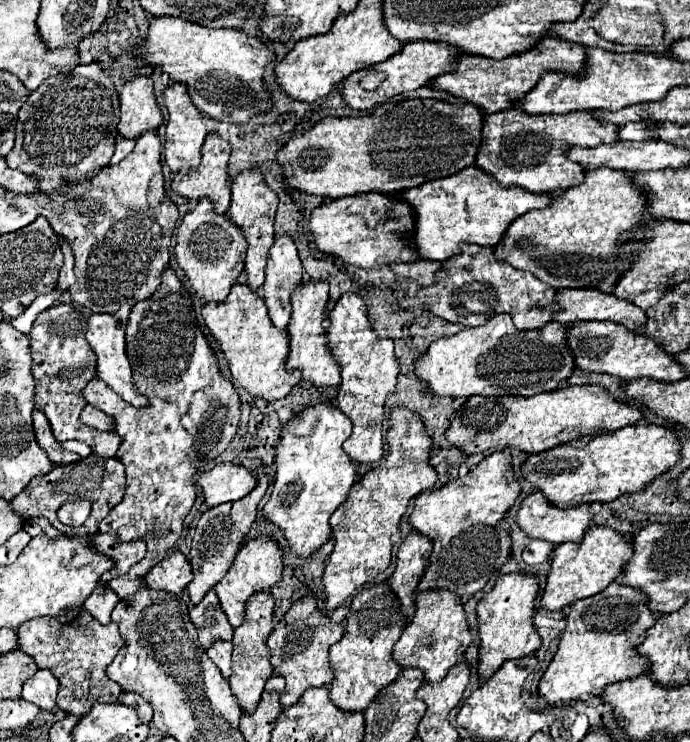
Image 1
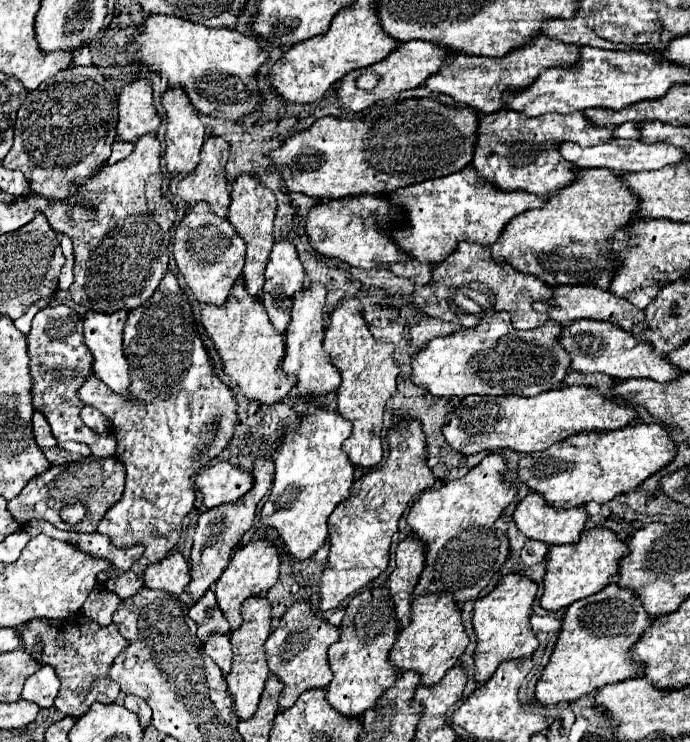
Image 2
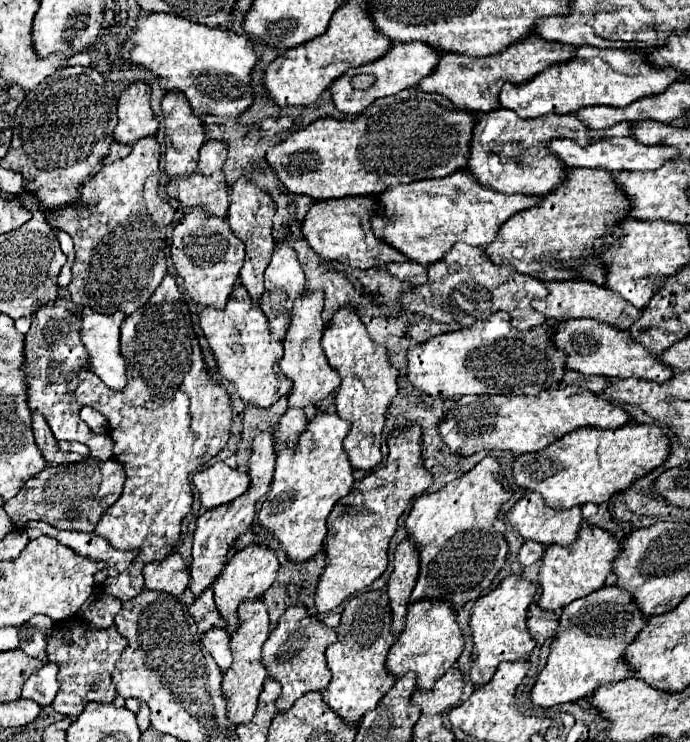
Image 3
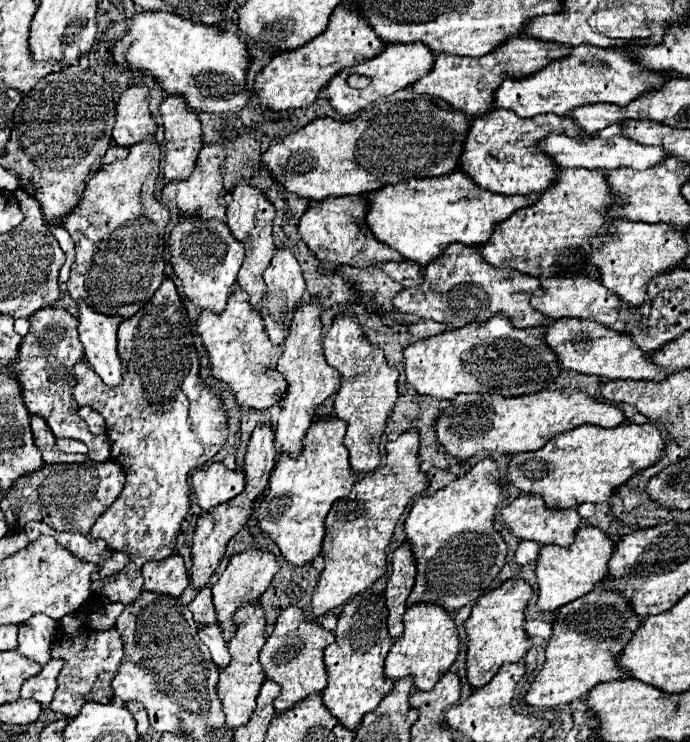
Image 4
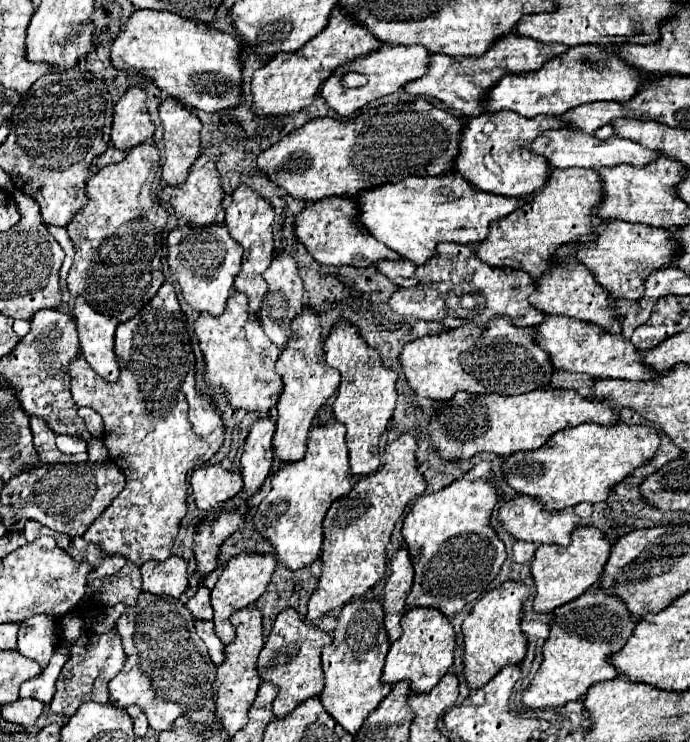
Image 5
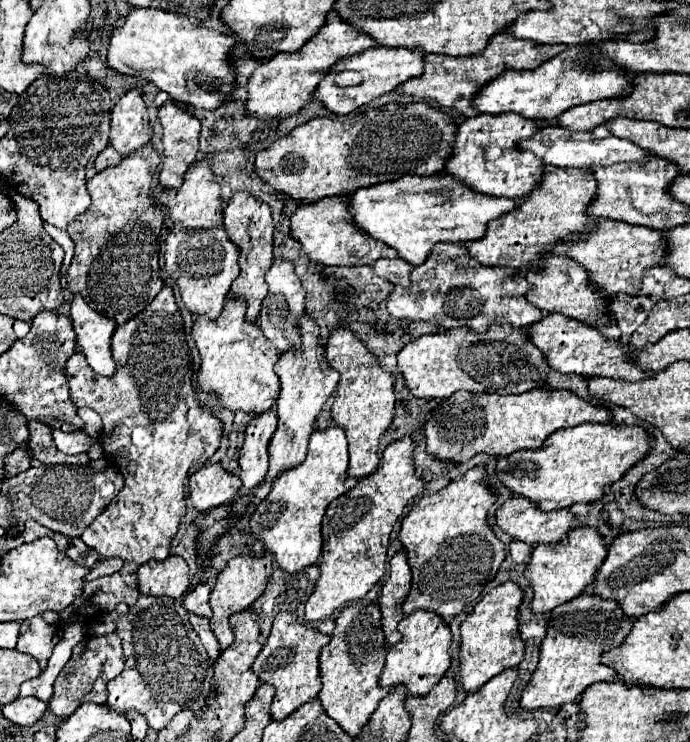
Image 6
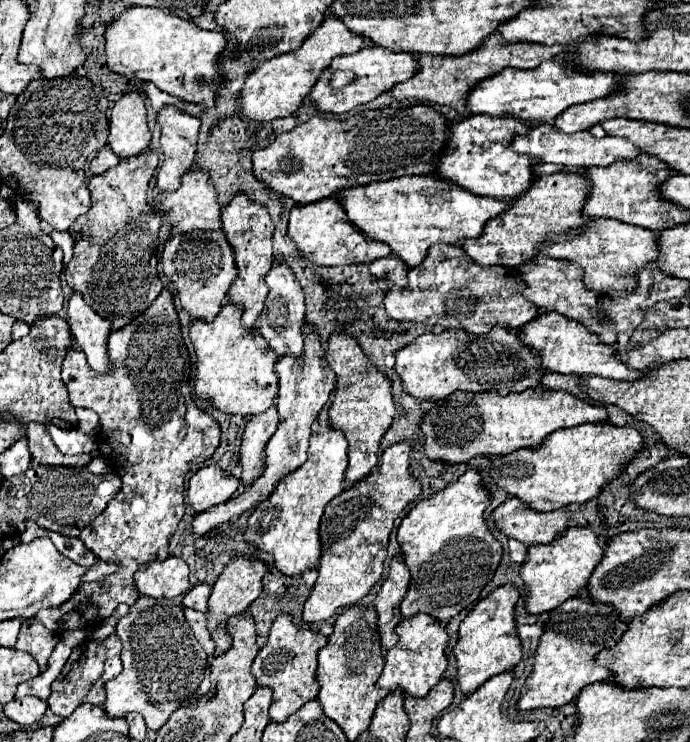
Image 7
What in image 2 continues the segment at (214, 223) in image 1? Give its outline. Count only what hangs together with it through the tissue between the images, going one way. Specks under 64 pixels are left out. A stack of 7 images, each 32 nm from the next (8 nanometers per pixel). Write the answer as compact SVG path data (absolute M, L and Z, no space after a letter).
M198 202L192 210L188 210L174 232L174 260L198 302L224 304L232 284L242 274L244 256L244 240L240 240L228 218L220 218L208 208L208 202Z

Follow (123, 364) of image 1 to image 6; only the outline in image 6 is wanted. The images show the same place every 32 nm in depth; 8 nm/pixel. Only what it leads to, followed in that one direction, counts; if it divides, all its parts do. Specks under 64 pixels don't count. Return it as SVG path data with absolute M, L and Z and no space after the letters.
M80 294L74 296L70 306L70 318L78 334L80 352L86 356L92 370L100 376L112 378L116 372L116 362L112 360L112 332L116 324L106 316L94 312Z

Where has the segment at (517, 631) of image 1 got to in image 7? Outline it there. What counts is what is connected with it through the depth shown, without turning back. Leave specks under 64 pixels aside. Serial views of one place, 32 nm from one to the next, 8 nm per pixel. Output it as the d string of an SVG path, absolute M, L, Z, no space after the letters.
M504 584L492 590L486 598L482 598L474 610L460 624L460 640L454 648L454 656L458 660L458 684L464 694L472 694L478 690L488 678L512 670L522 658L522 644L516 634L514 608L520 598L520 592L512 584Z

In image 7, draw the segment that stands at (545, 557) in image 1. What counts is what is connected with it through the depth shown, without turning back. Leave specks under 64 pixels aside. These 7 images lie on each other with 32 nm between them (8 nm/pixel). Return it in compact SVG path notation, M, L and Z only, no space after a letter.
M510 540L508 542L508 554L512 558L512 562L516 564L522 564L526 560L526 554L528 554L528 546L522 544L522 542L516 542L516 540Z

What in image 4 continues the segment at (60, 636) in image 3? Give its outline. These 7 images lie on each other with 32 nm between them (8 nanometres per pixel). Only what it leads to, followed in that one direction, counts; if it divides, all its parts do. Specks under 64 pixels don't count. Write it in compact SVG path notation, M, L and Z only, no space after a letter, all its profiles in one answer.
M80 626L80 630L72 636L68 636L64 630L58 630L50 654L52 658L60 658L64 662L60 670L60 680L58 680L58 690L54 694L54 700L50 708L54 712L64 714L66 718L76 718L80 708L88 702L110 702L112 700L112 678L120 666L122 660L122 646L124 640L116 632L116 628L110 630L90 630L86 626Z

